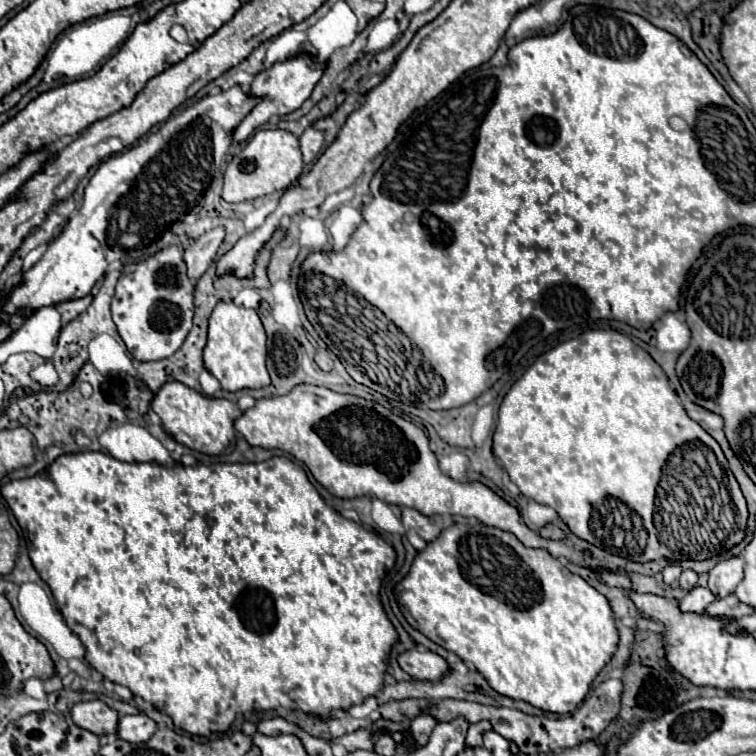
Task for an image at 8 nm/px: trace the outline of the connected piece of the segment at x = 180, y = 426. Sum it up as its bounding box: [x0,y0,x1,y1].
[151,380,241,454]

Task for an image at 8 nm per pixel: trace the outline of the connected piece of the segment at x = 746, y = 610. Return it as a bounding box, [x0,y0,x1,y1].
[705,594,755,618]

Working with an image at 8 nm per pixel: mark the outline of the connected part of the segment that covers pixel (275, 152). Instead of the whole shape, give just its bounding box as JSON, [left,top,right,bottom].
[223,130,303,202]

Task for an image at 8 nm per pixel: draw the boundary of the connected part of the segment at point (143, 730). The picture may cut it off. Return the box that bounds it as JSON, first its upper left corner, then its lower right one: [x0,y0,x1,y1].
[117,714,157,744]

